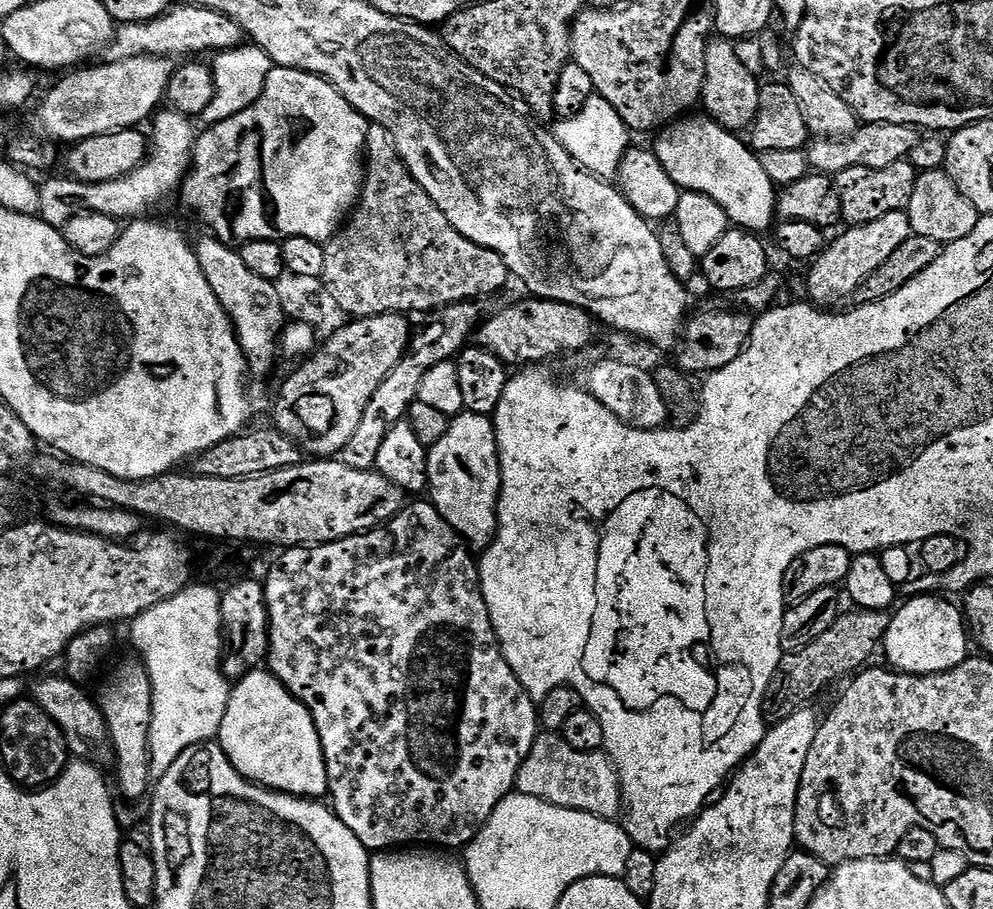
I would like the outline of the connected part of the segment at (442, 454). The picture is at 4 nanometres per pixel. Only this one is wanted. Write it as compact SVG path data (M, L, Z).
M466 410L449 421L441 439L429 447L428 496L460 537L478 550L486 549L496 530L500 496L500 460L491 417Z

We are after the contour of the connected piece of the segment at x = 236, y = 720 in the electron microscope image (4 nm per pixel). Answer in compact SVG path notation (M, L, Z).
M257 670L235 681L228 693L218 743L238 774L261 788L301 798L328 796L328 771L316 723L307 706L271 671Z

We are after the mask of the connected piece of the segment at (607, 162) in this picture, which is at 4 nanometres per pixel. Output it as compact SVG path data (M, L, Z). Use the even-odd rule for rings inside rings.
M595 94L578 114L557 119L555 123L554 133L558 142L580 163L581 168L601 178L612 178L617 175L620 163L630 147L630 131L606 98Z

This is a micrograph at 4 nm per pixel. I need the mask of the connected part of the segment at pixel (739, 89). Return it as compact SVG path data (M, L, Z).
M723 38L711 41L706 50L705 82L702 97L703 111L729 132L739 133L740 128L751 129L760 105L761 81L738 58L735 43Z

